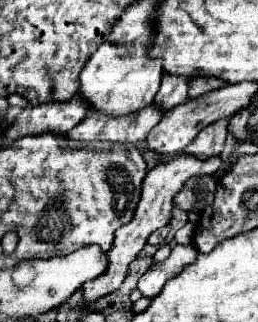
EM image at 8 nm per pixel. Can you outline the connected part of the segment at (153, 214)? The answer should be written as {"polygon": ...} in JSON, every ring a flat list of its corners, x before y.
{"polygon":[[185,152,179,154,177,158,169,160,169,162,161,162,159,166,151,168,143,180,143,190,141,190,141,200,137,204,137,210,135,210,135,216,129,224,117,228,115,232,115,240,113,240,113,246,111,250,107,252,107,258,109,258,109,266,107,266,107,272,103,272,103,276,97,276,95,280,89,280,87,284,83,284,83,298,85,302,93,302,109,292,115,292,121,282,125,280,127,276,127,268,129,264,135,260,135,256,139,254,139,250,147,244,147,238,153,230,165,226,171,218,171,200,173,196,181,190,181,186,191,178,191,176,201,176,201,174,215,174,217,170,221,168,221,158,211,158,211,160,195,160,195,156,187,156]]}

